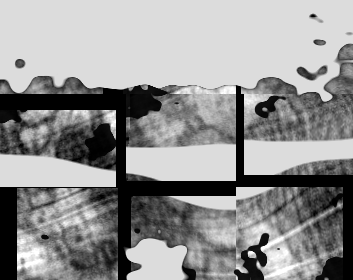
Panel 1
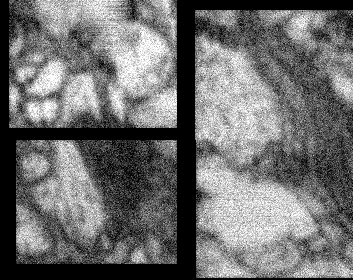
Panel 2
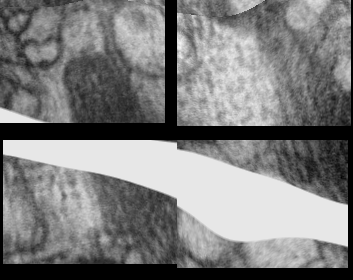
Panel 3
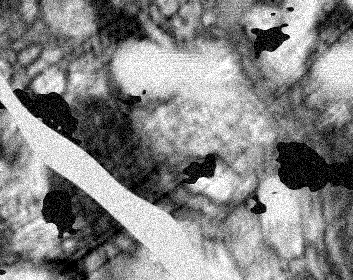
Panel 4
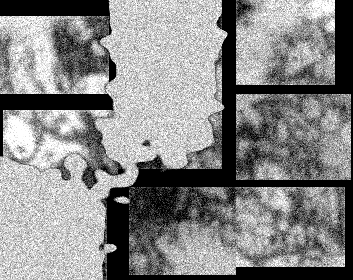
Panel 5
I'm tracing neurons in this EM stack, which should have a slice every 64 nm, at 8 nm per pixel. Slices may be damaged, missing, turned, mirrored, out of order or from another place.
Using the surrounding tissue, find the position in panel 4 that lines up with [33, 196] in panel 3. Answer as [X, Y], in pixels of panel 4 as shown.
[1, 213]

